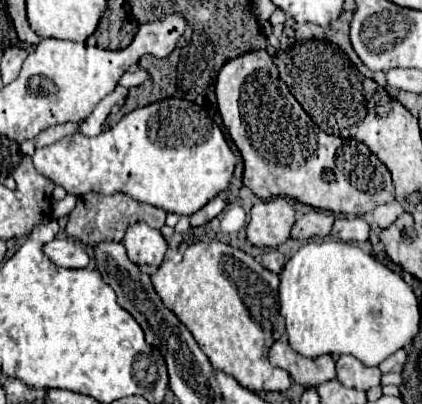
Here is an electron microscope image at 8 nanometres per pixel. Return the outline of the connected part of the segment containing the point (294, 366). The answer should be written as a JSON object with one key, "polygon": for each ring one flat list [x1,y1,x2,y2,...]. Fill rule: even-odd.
{"polygon":[[285,337,271,345,269,361,275,367,285,369,293,377,293,381,297,381,303,387,315,387,335,379,335,359,331,355,321,355,315,359,303,357,291,349]]}

